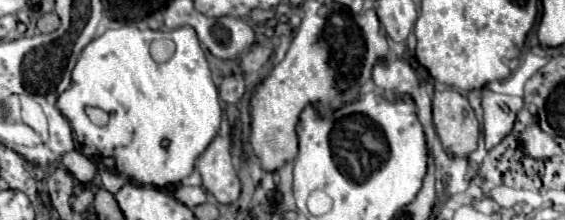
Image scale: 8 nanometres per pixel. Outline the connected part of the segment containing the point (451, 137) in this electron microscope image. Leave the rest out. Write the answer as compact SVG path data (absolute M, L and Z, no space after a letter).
M435 89L433 123L445 151L453 155L469 155L477 149L481 133L479 123L467 97L457 89Z

